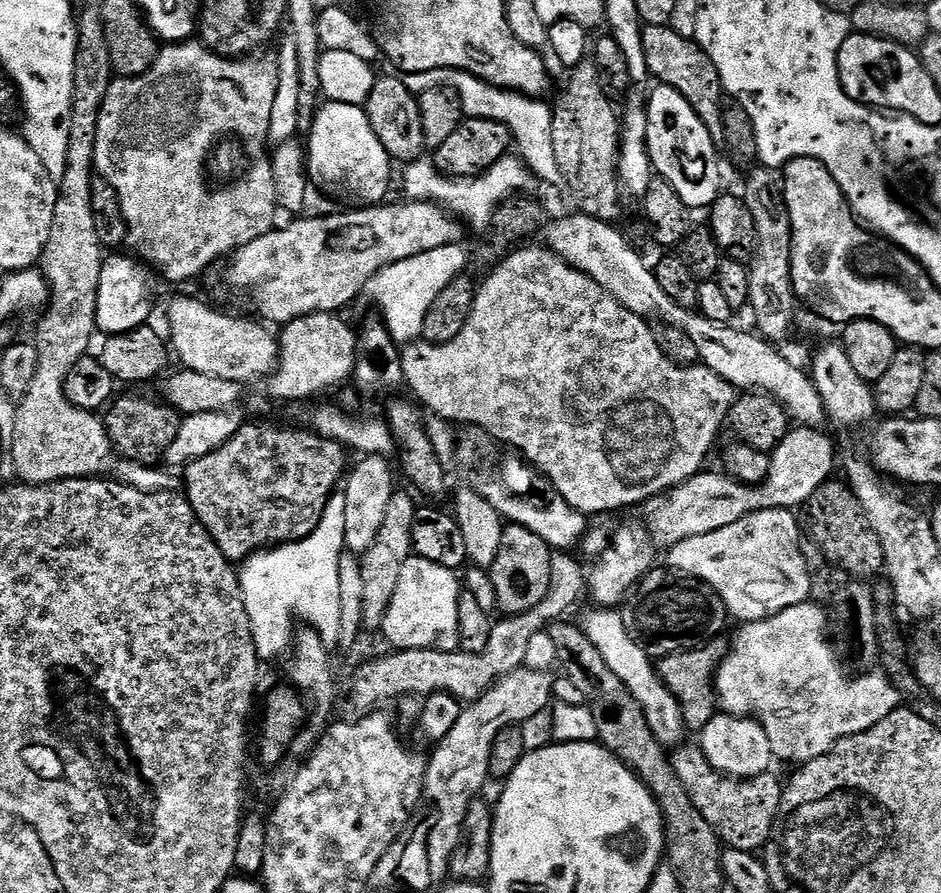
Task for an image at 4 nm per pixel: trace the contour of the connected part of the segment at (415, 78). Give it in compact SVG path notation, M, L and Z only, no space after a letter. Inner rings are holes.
M439 68L438 70L430 70L429 72L409 72L403 77L403 81L410 91L417 94L430 90L438 84L445 84L454 90L458 90L458 94L462 98L465 117L502 122L512 132L515 147L517 149L520 147L521 153L519 152L519 155L522 157L525 165L530 169L533 177L540 179L541 176L548 184L559 185L561 183L558 162L554 158L554 134L552 133L553 105L549 101L547 104L547 99L526 96L522 92L514 92L506 88L496 88L494 85L485 82L485 80L479 80L477 76L472 76L469 72L461 72L451 68Z

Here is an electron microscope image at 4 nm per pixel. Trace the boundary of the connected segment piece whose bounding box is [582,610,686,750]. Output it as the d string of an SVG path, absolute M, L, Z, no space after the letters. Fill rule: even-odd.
M596 611L600 612L592 612L585 620L582 620L583 630L590 638L590 642L598 646L598 654L606 658L606 666L610 666L610 670L614 670L614 674L622 678L630 694L638 698L638 706L644 708L646 722L650 722L650 730L654 730L654 738L658 738L658 742L669 750L683 745L685 743L684 734L686 735L683 710L674 694L664 685L653 657L649 656L646 650L642 650L638 642L634 642L634 638L626 630L624 617L619 611Z

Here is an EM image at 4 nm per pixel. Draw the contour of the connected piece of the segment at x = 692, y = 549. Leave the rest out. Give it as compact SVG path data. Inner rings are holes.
M771 508L770 510L762 510L750 514L746 518L742 518L738 522L733 522L731 526L722 526L722 530L714 530L714 534L698 534L698 538L686 538L682 542L678 542L673 548L667 549L666 560L667 567L671 568L673 572L682 572L685 576L693 576L707 584L716 591L722 598L722 602L728 607L729 617L740 619L740 622L751 622L753 620L765 620L774 614L778 614L782 610L786 610L790 606L798 606L805 603L809 599L808 596L814 592L814 577L808 571L808 558L805 549L800 548L800 524L796 521L797 513L787 508Z

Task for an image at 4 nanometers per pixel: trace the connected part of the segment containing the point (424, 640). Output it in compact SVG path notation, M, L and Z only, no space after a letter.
M415 554L406 566L402 566L398 590L394 590L394 599L390 602L390 610L386 610L382 629L382 635L392 643L393 649L433 648L439 652L459 649L458 602L462 584L456 581L456 576L453 569L434 566L434 562L426 562L426 558Z

